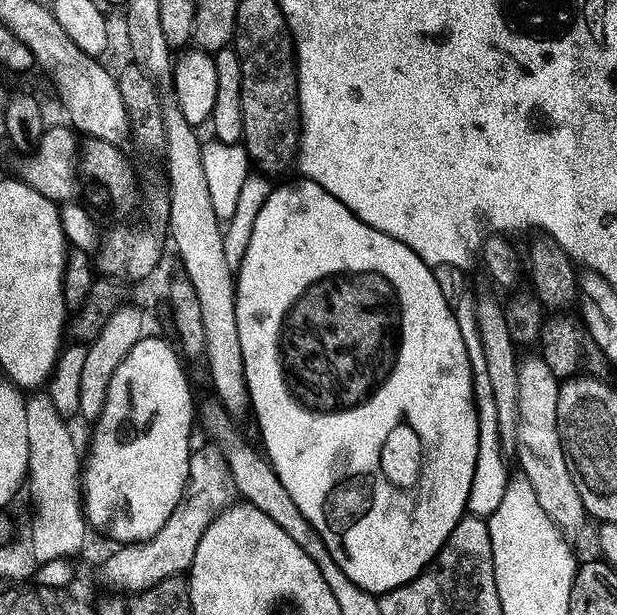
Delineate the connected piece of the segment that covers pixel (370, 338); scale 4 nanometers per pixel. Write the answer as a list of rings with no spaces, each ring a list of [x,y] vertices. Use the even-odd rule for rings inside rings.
[[[304,177],[298,178],[298,180],[298,183],[285,183],[282,187],[275,188],[262,201],[261,208],[258,209],[257,216],[253,219],[253,225],[248,228],[250,240],[247,242],[246,252],[242,254],[242,261],[235,270],[235,286],[237,289],[235,321],[239,329],[239,349],[243,349],[243,369],[247,377],[249,401],[251,411],[257,414],[257,427],[261,430],[262,441],[265,442],[263,451],[269,460],[269,466],[272,467],[273,474],[279,477],[283,489],[287,489],[287,493],[291,493],[291,501],[295,501],[295,505],[299,505],[299,513],[303,513],[303,517],[307,517],[310,525],[317,530],[326,549],[331,553],[331,557],[335,557],[339,569],[355,585],[380,597],[386,591],[390,591],[392,587],[398,587],[414,579],[437,556],[439,549],[447,541],[451,529],[455,529],[455,525],[460,521],[462,515],[466,514],[467,493],[471,489],[471,477],[475,477],[475,461],[479,453],[479,421],[477,420],[477,404],[473,402],[473,370],[467,357],[467,345],[464,344],[463,336],[459,333],[454,308],[445,300],[443,293],[439,293],[439,281],[435,281],[433,268],[424,263],[407,245],[403,245],[403,241],[367,225],[361,219],[357,219],[355,213],[351,213],[351,209],[347,209],[347,205],[343,205],[343,201],[331,197],[331,193],[327,193],[327,189],[323,189],[315,181]]]

